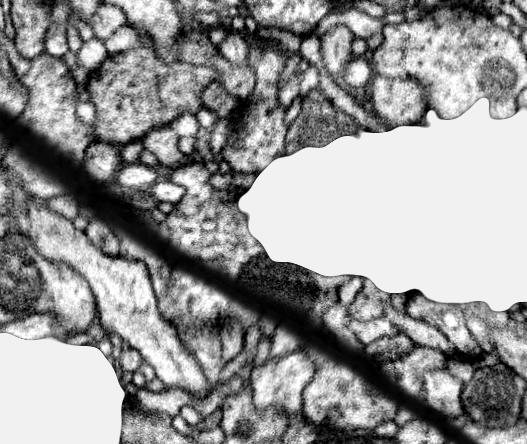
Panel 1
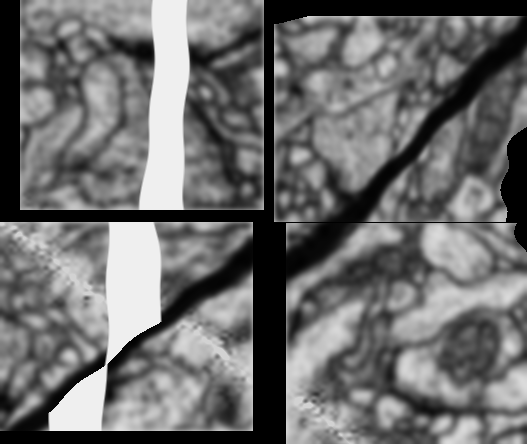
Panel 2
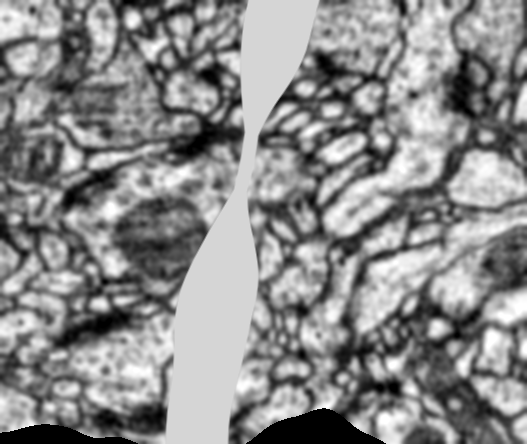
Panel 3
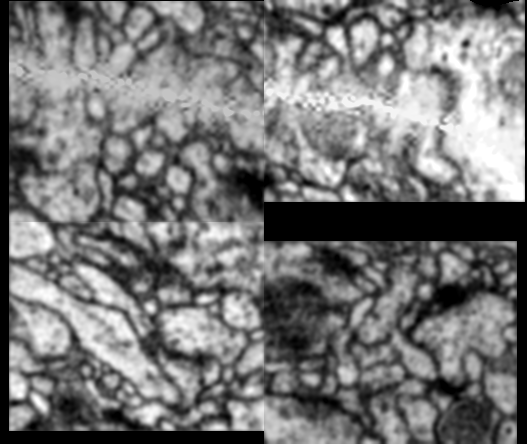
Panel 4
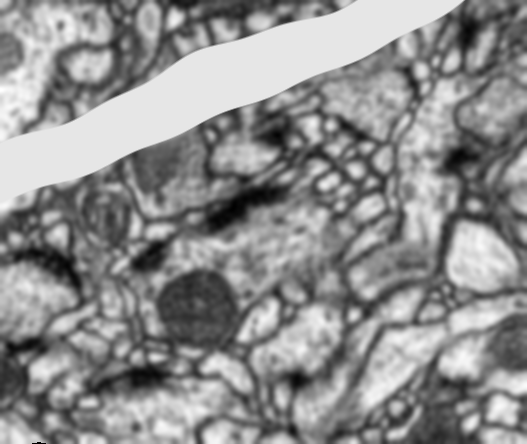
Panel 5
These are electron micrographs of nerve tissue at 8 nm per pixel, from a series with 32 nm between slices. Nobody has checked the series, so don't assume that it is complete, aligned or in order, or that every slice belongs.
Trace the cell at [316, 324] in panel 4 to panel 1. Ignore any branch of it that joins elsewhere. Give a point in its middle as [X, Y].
[279, 277]

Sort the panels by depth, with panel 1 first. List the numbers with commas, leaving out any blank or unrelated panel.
1, 4, 5, 3, 2

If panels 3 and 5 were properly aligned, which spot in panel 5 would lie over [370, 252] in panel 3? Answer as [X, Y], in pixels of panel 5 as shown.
[387, 322]

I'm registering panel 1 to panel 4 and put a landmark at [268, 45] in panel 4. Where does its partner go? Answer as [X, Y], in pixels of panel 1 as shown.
[249, 68]

